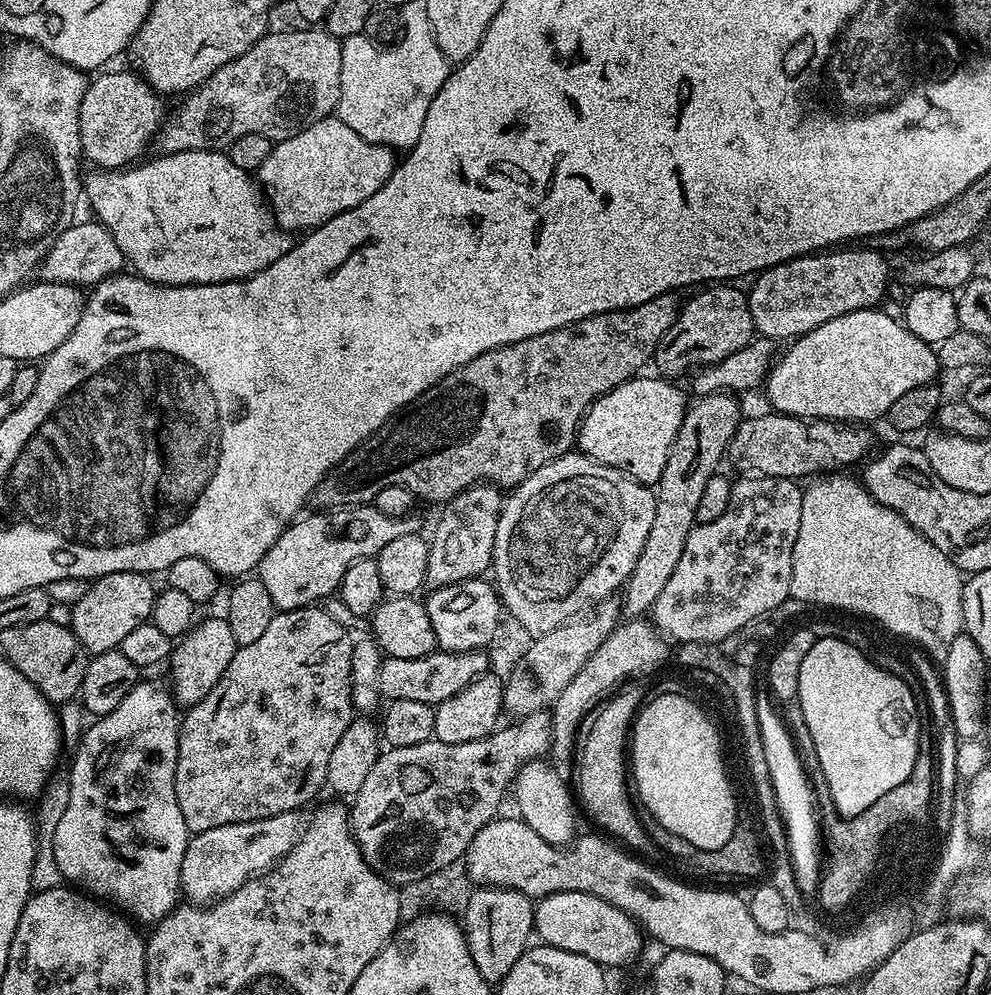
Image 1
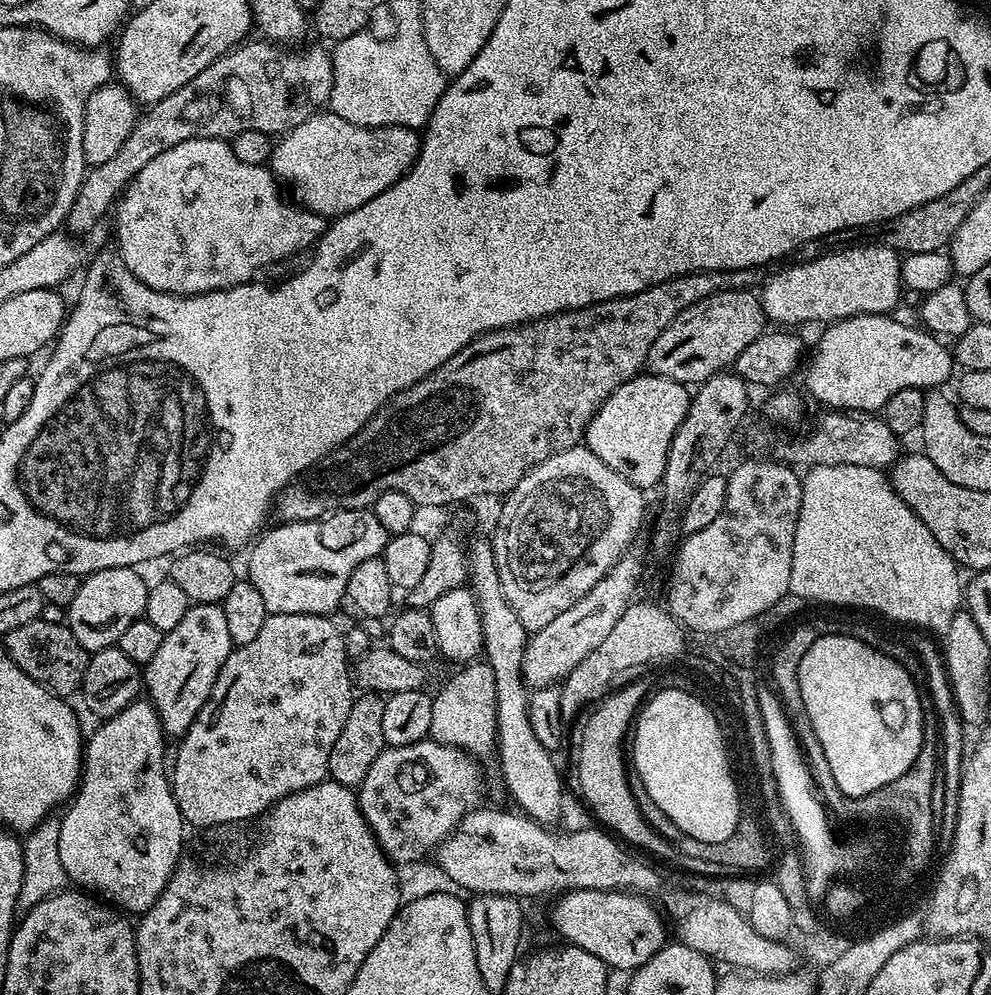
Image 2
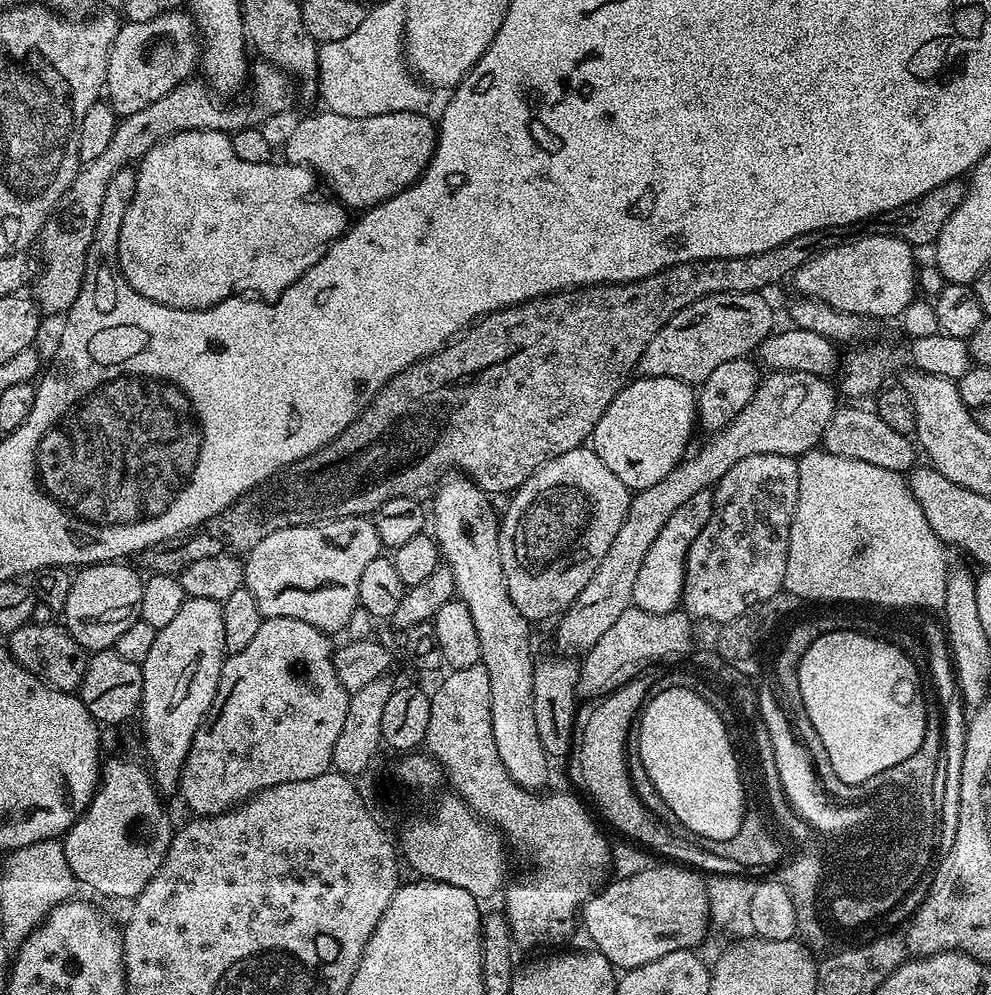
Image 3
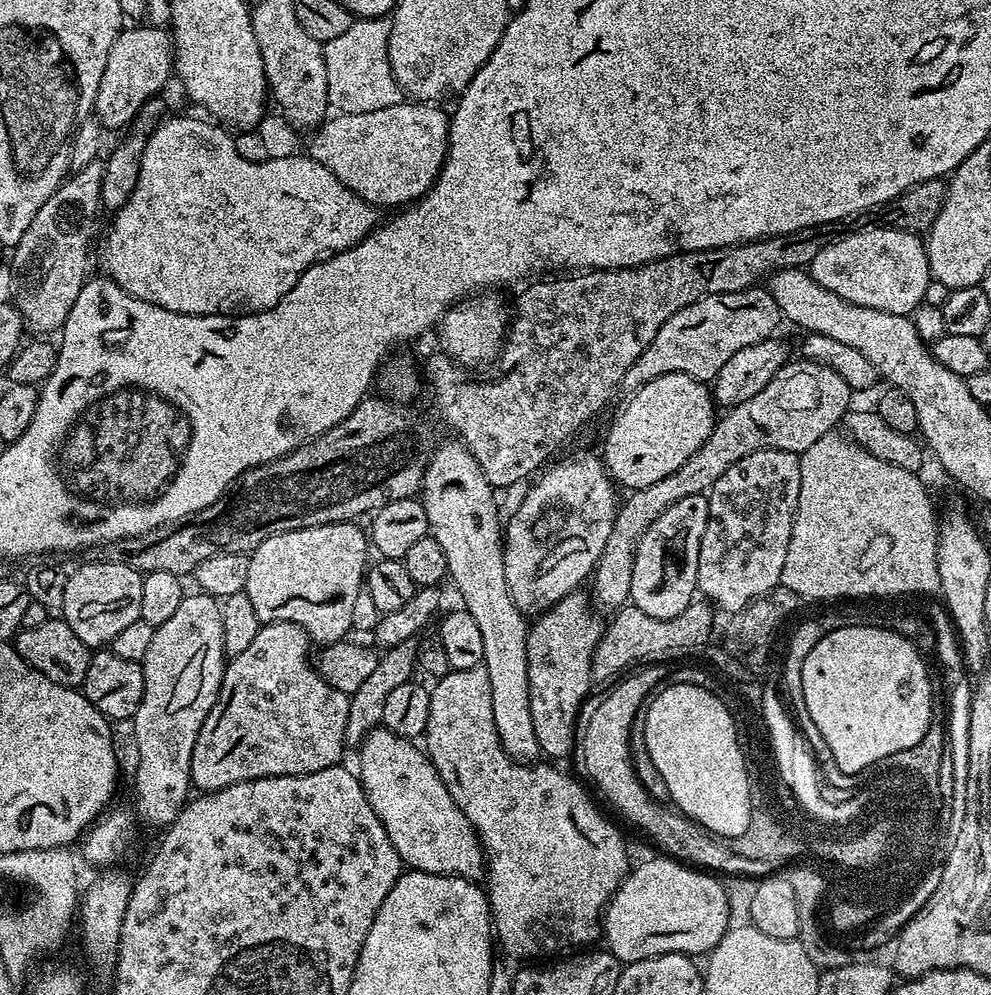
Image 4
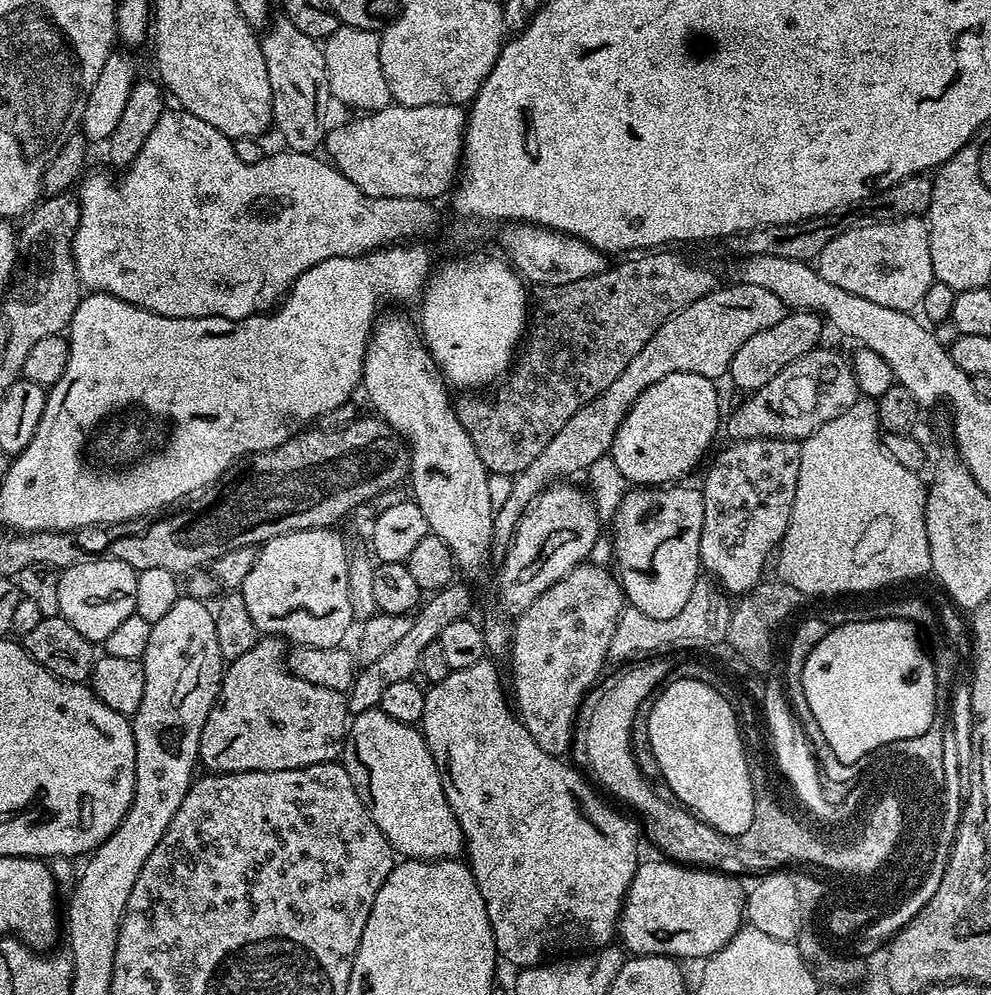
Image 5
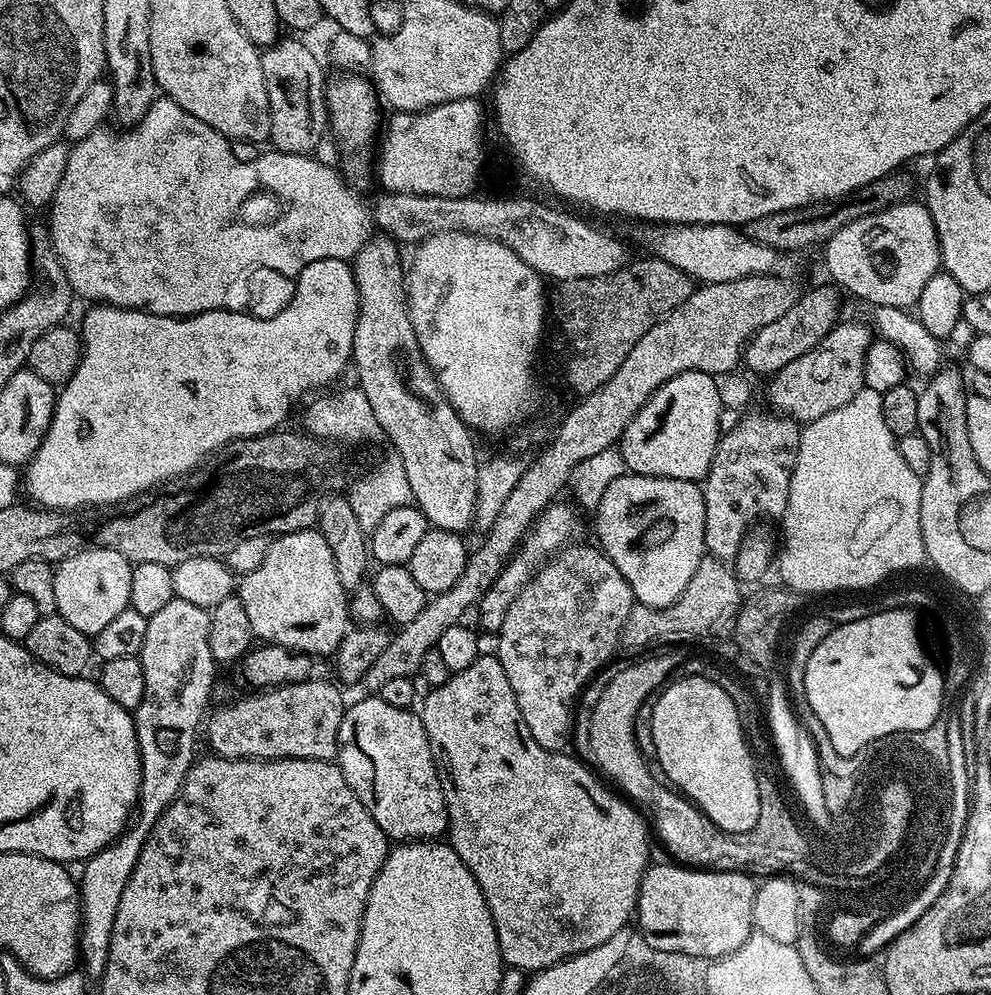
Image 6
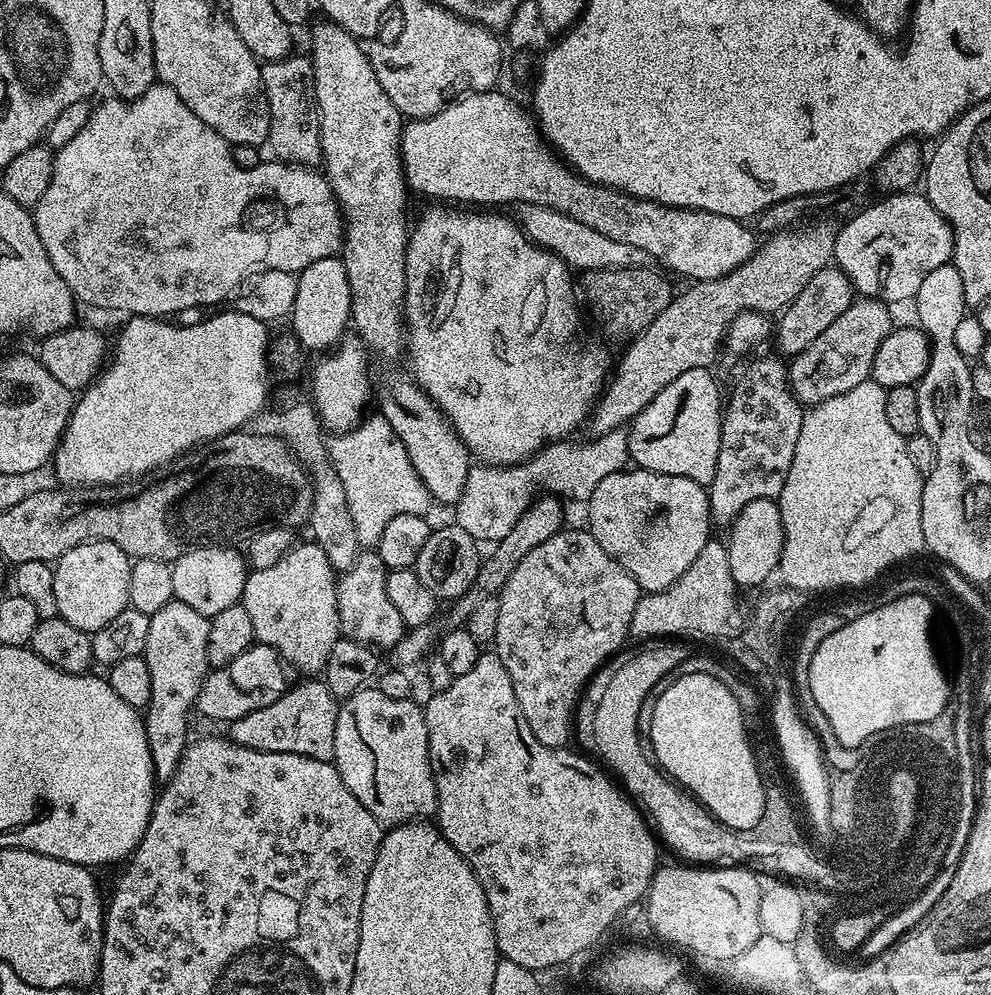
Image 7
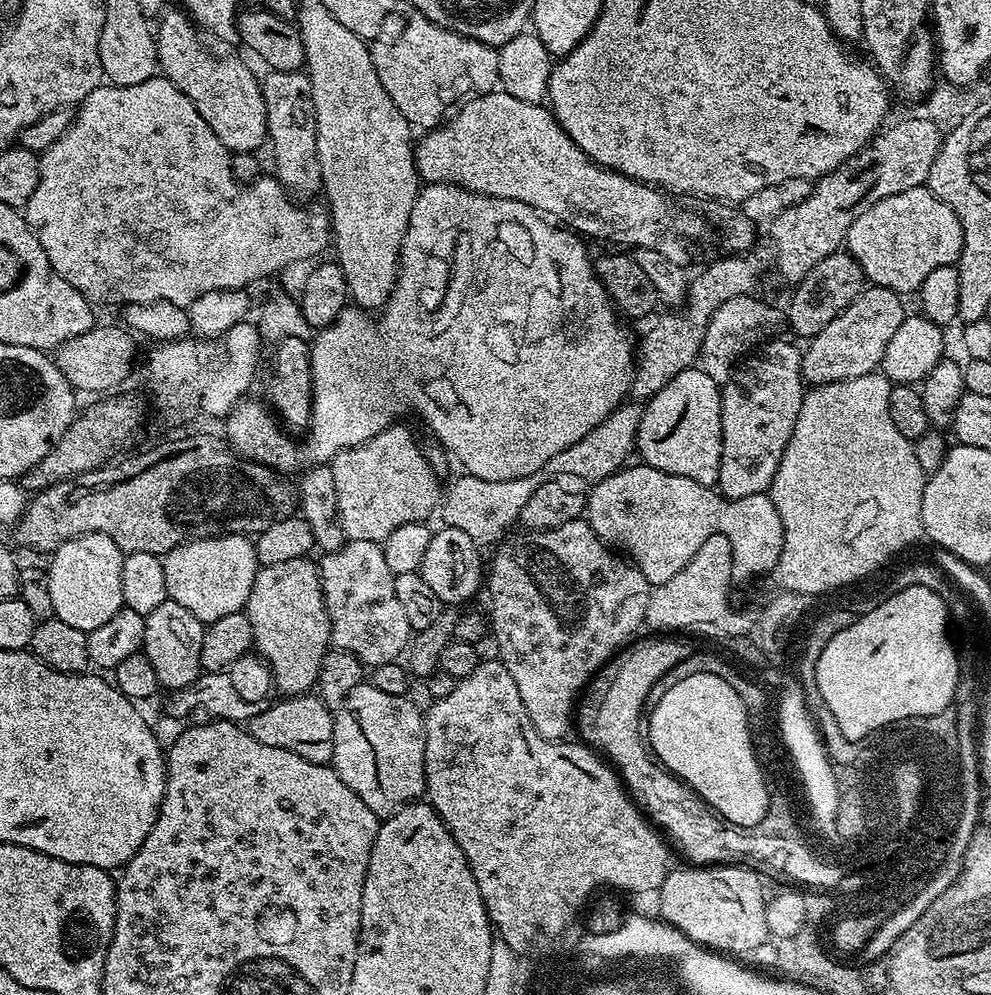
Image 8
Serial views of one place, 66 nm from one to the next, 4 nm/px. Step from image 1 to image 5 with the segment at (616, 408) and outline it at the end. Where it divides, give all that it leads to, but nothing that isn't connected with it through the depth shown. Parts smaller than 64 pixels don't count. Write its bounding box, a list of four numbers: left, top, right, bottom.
[610,372,722,486]

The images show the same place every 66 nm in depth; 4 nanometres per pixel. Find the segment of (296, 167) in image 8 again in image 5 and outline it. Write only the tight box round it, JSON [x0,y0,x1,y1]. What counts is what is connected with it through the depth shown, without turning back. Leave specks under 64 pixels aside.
[260,18,328,153]

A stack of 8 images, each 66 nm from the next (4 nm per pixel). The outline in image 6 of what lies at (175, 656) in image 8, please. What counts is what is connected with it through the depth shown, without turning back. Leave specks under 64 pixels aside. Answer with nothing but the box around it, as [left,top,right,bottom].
[78,598,218,978]

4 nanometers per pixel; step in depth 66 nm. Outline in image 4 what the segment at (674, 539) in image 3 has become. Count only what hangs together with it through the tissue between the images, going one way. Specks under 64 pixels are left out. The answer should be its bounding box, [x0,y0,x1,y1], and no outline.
[630,495,707,619]

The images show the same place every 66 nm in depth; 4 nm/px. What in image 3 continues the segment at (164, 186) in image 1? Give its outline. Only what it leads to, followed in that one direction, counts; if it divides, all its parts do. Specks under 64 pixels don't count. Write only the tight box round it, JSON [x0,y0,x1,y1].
[116,130,350,310]

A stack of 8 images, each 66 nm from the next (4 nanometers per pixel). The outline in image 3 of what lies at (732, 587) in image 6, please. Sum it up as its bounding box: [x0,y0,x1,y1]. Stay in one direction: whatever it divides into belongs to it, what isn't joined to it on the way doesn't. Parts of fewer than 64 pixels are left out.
[576,606,694,698]

